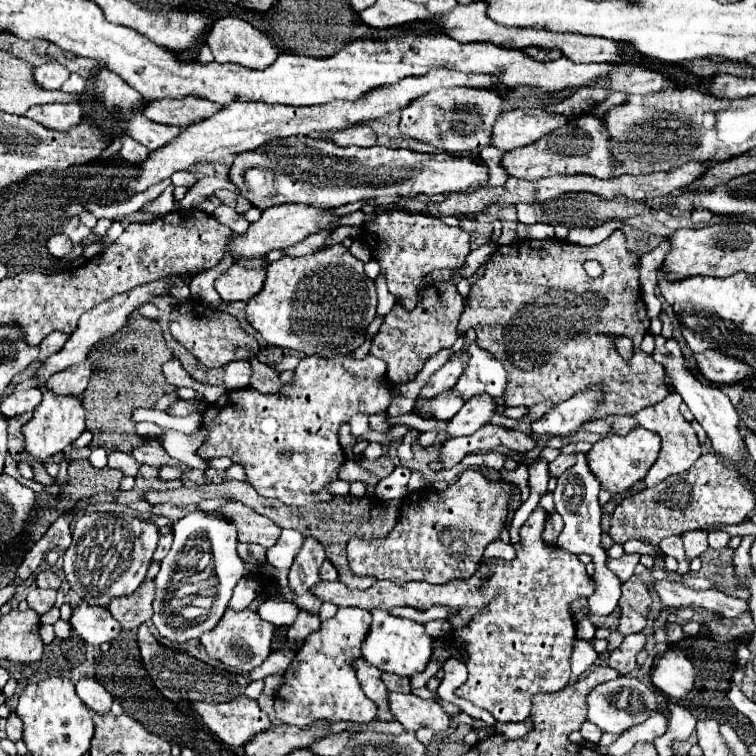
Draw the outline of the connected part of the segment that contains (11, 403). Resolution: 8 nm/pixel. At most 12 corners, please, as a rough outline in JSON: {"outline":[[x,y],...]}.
{"outline":[[41,389],[11,393],[1,403],[5,417],[33,411],[41,403]]}

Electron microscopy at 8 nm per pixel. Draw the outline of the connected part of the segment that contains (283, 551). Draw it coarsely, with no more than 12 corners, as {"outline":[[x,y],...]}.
{"outline":[[285,529],[279,543],[267,551],[267,561],[277,567],[275,579],[287,601],[287,573],[303,533]]}

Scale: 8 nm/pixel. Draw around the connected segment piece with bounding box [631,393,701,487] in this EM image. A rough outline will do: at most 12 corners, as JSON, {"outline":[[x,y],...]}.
{"outline":[[669,393],[631,417],[661,435],[645,485],[689,469],[701,457],[681,395]]}

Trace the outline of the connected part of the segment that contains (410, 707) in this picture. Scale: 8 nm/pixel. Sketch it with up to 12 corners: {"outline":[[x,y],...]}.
{"outline":[[389,691],[393,719],[409,731],[451,725],[435,699]]}

